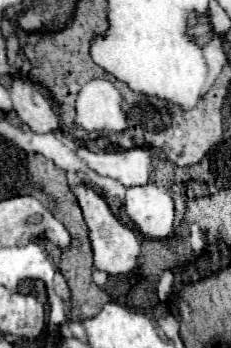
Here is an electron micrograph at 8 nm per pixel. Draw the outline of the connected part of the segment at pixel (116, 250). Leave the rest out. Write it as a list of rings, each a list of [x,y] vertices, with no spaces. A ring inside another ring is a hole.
[[[79,184],[75,186],[75,196],[79,200],[79,206],[83,210],[83,218],[89,226],[89,238],[93,246],[93,256],[95,256],[95,268],[107,272],[107,274],[127,274],[135,268],[137,256],[139,256],[139,240],[135,232],[121,224],[113,212],[109,210],[109,204],[103,200],[101,194],[97,194],[93,188]]]

